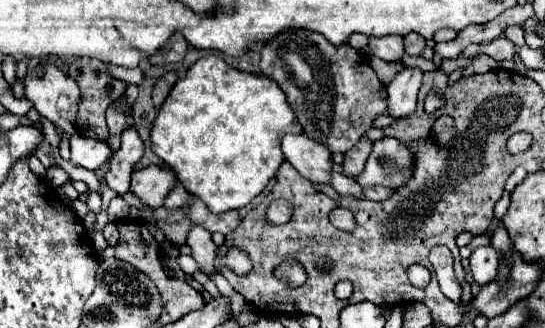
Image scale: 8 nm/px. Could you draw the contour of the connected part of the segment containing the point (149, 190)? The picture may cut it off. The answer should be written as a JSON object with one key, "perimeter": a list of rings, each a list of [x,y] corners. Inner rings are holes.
{"perimeter":[[[147,166],[133,172],[129,192],[135,194],[143,204],[151,208],[159,208],[163,206],[165,196],[175,188],[175,184],[177,184],[177,176],[171,168]]]}

